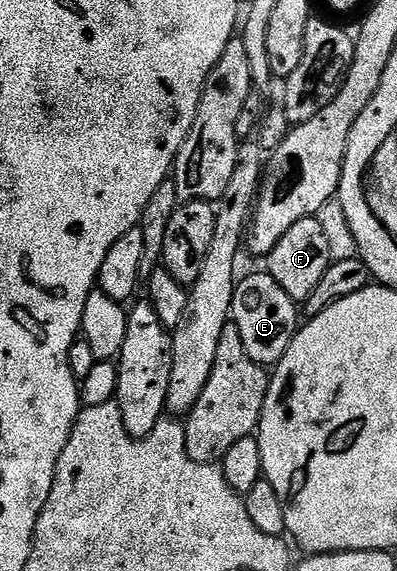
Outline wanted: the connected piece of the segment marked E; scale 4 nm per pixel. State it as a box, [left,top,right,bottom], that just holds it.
[230,273,302,369]

